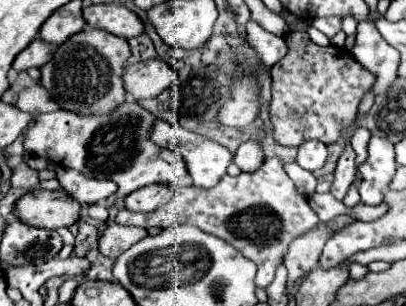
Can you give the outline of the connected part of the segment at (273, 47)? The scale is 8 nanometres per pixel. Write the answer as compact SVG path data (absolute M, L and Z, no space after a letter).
M248 21L246 31L248 31L248 43L256 51L262 65L272 67L288 53L288 45L284 37L264 31L256 21Z

